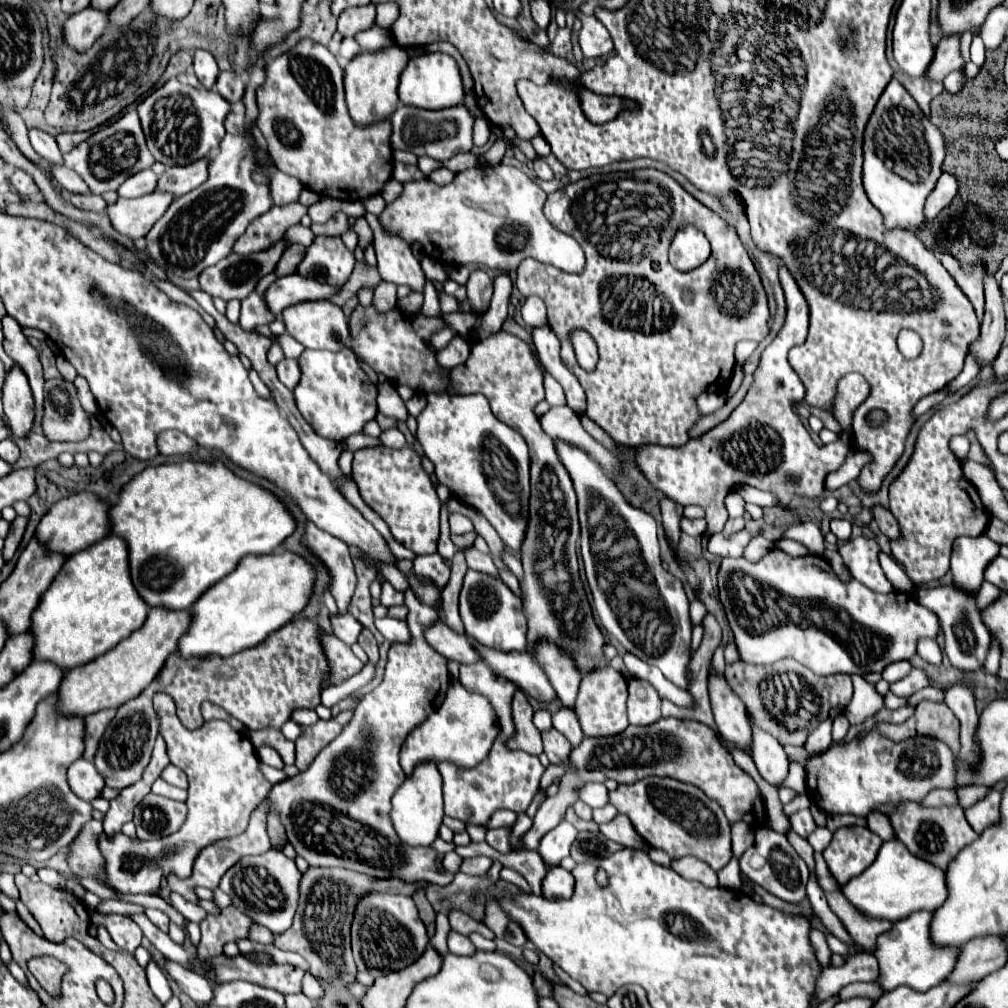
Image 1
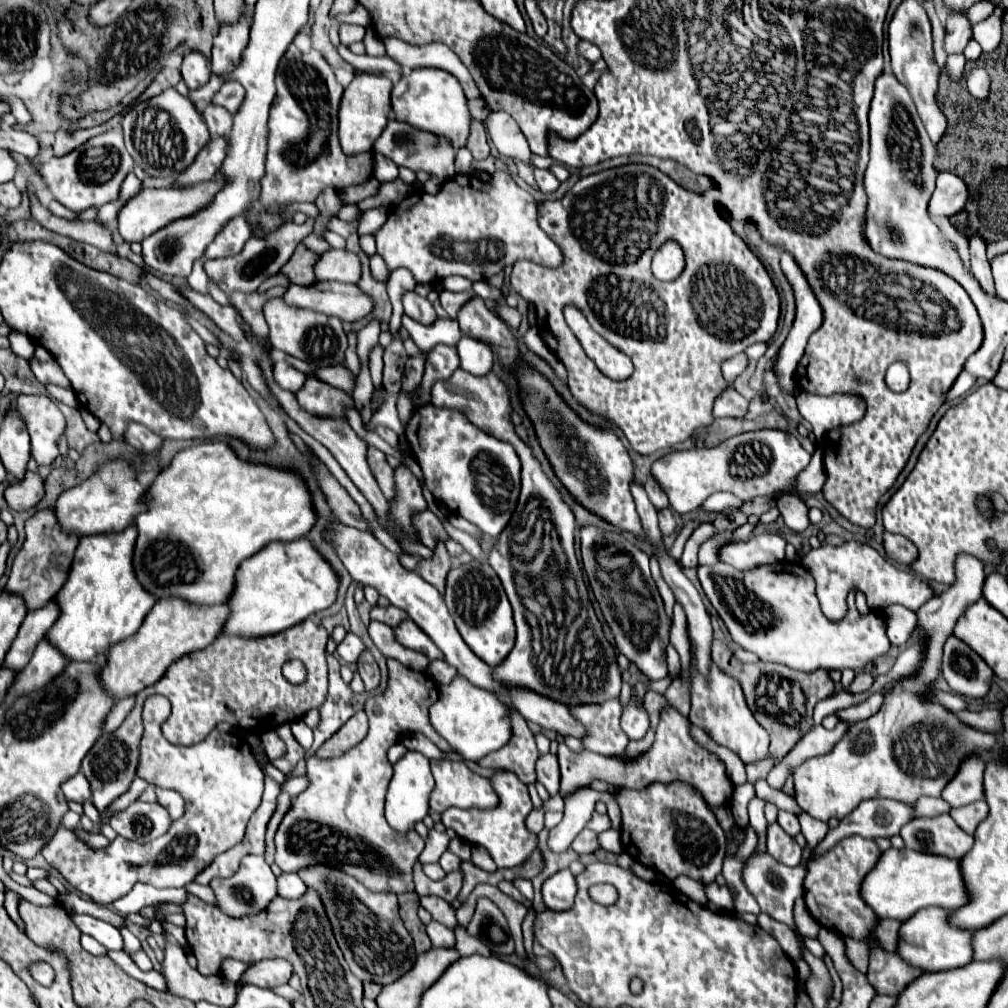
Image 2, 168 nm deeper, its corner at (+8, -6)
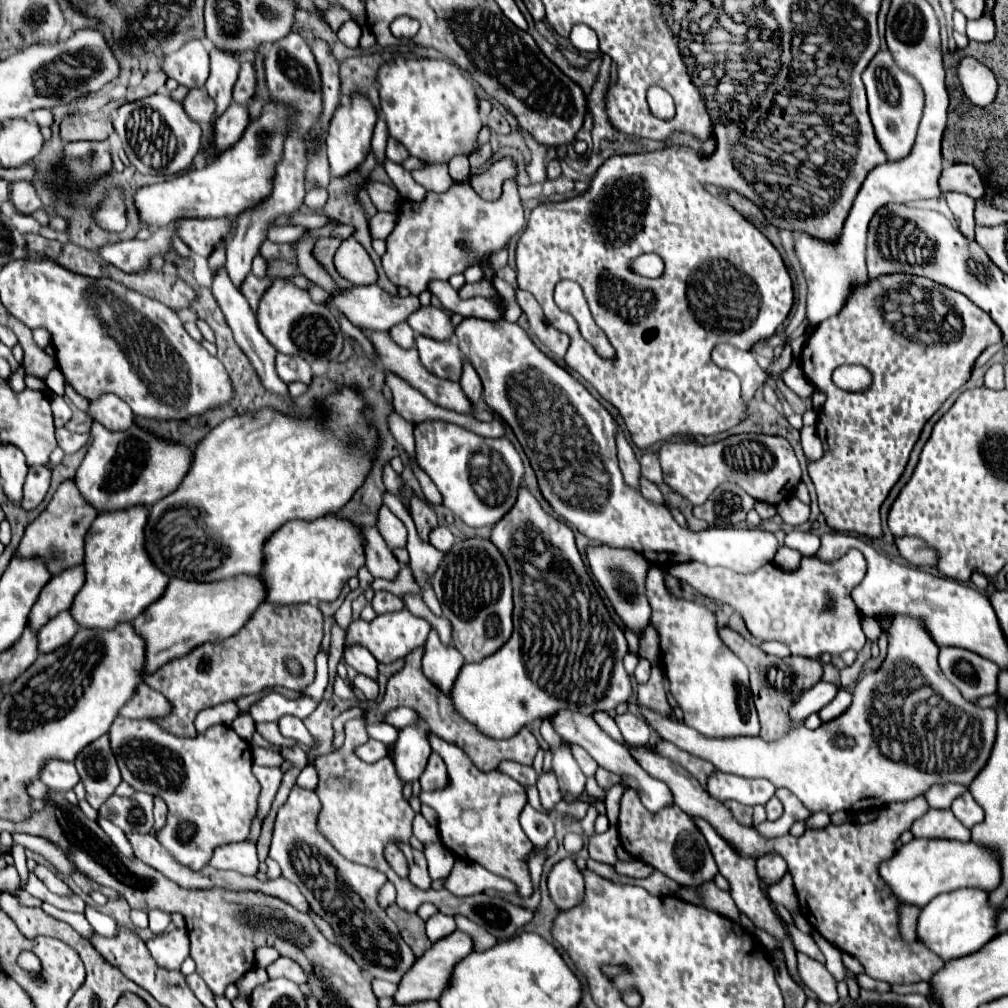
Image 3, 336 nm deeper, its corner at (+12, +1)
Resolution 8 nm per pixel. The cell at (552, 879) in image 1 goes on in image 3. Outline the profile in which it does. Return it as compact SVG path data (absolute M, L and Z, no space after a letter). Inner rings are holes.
M563 858L549 872L549 896L559 910L569 910L583 900L583 876L573 858Z

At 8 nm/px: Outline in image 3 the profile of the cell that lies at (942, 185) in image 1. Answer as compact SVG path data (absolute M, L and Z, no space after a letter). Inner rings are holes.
M951 164L941 172L939 190L943 196L947 192L961 192L977 200L983 196L983 182L971 164Z

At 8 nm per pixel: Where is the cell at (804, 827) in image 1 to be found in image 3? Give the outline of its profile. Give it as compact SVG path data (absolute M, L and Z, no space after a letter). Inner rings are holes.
M773 796L773 798L765 804L765 808L767 808L767 820L777 820L777 818L783 814L783 804L779 802L777 796Z

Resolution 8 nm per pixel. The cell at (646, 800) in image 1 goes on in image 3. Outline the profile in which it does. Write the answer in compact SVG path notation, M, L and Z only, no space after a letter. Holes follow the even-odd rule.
M629 788L621 798L617 830L619 830L621 846L635 860L653 866L655 870L663 872L665 876L673 878L683 886L699 886L717 874L717 864L713 860L713 854L709 852L709 846L705 844L705 836L701 836L701 830L695 826L693 816L685 816L685 812L677 808L677 804L653 816L651 812L645 812L645 806L641 804L637 792Z

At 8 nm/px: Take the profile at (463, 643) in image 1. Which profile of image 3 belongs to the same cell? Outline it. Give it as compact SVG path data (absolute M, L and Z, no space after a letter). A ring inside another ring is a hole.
M405 608L399 612L391 612L391 614L381 614L377 616L373 622L365 622L365 620L353 620L349 626L349 634L347 634L347 644L361 644L365 646L379 662L393 662L399 658L405 658L411 650L421 648L427 642L427 636L431 632L431 626L427 620L423 618L415 618L411 612L407 612Z

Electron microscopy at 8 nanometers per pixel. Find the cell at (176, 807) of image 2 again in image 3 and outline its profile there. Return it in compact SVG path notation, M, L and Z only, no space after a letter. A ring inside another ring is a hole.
M155 796L155 830L163 828L165 824L165 816L167 816L167 804L163 798Z

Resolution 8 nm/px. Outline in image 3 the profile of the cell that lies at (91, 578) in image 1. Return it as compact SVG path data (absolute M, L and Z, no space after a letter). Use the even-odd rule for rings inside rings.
M127 508L127 510L117 510L117 512L103 512L91 524L91 528L85 536L85 560L83 560L85 584L77 592L77 596L69 608L73 620L81 628L107 630L107 628L115 628L121 622L131 622L165 592L169 578L153 566L153 562L149 560L145 546L143 546L145 544L143 542L145 524L147 524L147 508Z

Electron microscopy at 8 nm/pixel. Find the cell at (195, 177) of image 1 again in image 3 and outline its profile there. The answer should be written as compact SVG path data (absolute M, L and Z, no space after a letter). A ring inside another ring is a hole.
M233 102L213 124L213 148L221 148L221 152L231 148L243 136L247 124L249 124L247 108Z

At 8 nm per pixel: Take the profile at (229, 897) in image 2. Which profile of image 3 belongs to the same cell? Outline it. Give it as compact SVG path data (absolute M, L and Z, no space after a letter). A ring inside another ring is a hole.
M225 844L219 846L209 862L209 866L219 870L237 870L247 876L255 876L259 872L257 848L255 844Z

